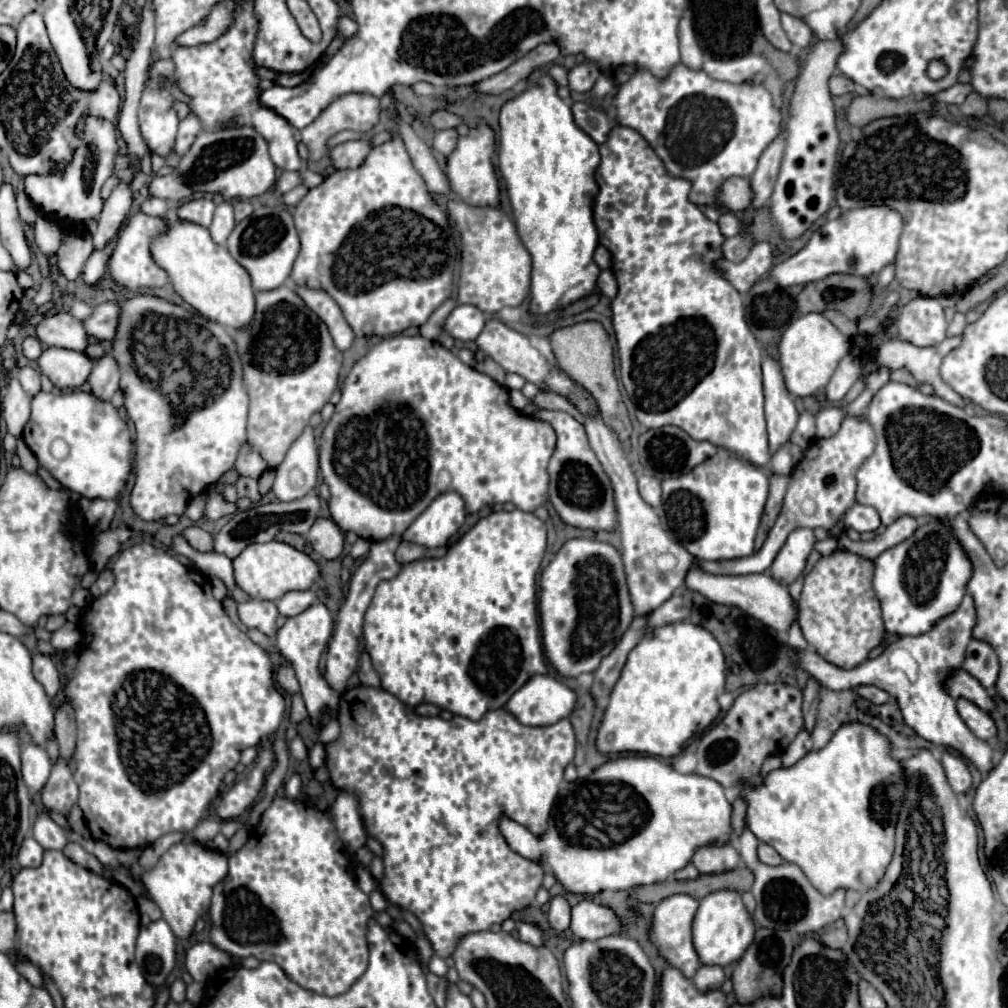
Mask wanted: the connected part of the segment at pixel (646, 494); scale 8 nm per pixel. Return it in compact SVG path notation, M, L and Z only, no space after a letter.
M640 476L638 490L644 502L648 502L650 506L660 506L660 480L656 480L654 476Z

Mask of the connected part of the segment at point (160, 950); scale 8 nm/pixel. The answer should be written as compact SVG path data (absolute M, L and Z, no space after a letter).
M154 920L140 928L136 940L136 962L146 982L154 988L164 986L176 964L176 936L166 920Z

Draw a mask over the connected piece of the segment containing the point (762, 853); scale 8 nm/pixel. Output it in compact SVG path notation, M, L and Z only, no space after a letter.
M764 842L758 846L758 860L764 862L764 864L770 864L770 866L778 866L778 864L784 862L782 856L772 846L768 846Z

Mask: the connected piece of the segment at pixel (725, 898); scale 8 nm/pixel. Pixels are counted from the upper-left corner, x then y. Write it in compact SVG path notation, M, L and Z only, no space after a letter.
M718 890L718 892L704 896L700 900L700 906L698 906L698 912L696 912L694 924L692 924L694 948L700 956L700 962L702 964L718 964L718 966L734 964L744 954L744 950L752 944L754 930L756 930L756 926L752 924L750 916L744 908L740 892Z

